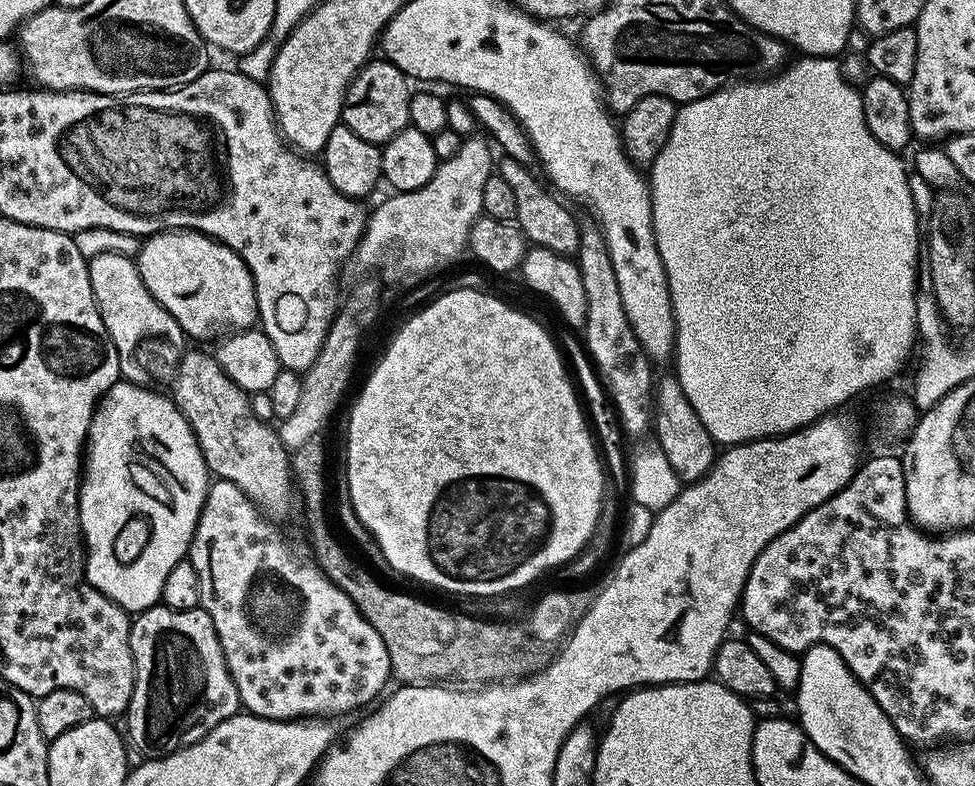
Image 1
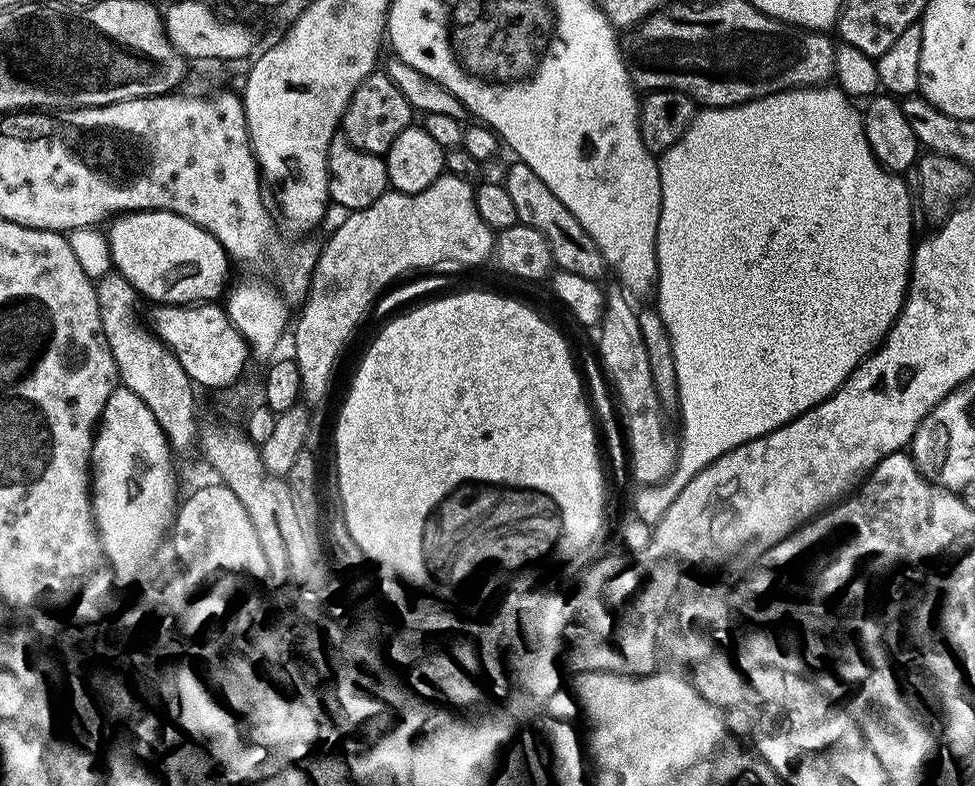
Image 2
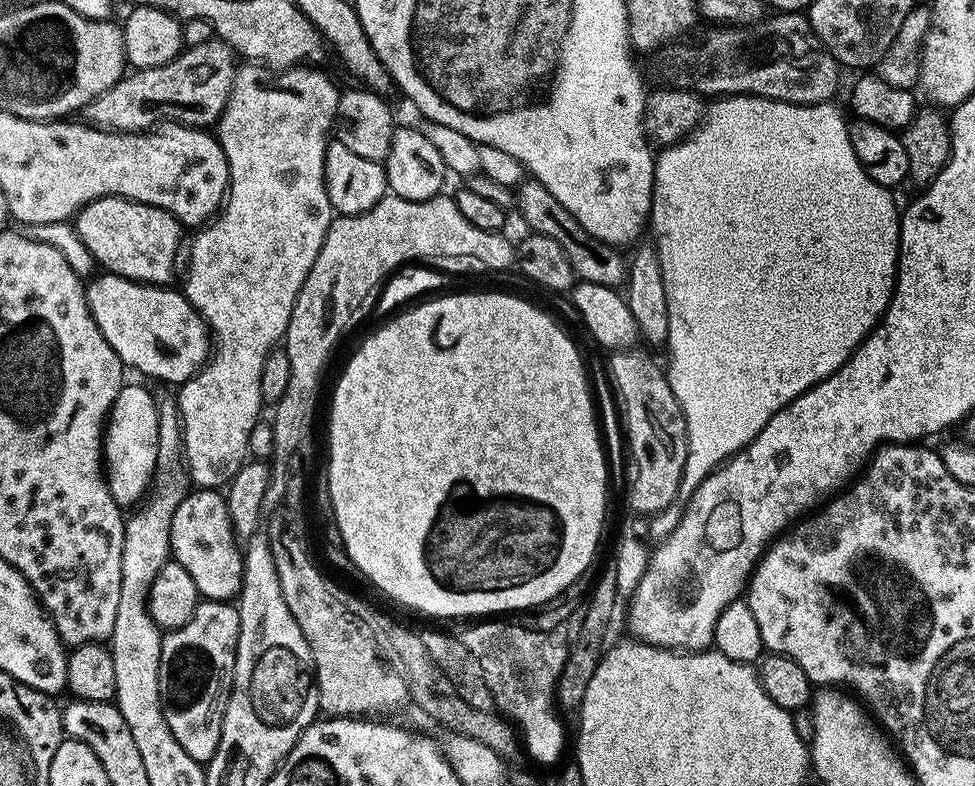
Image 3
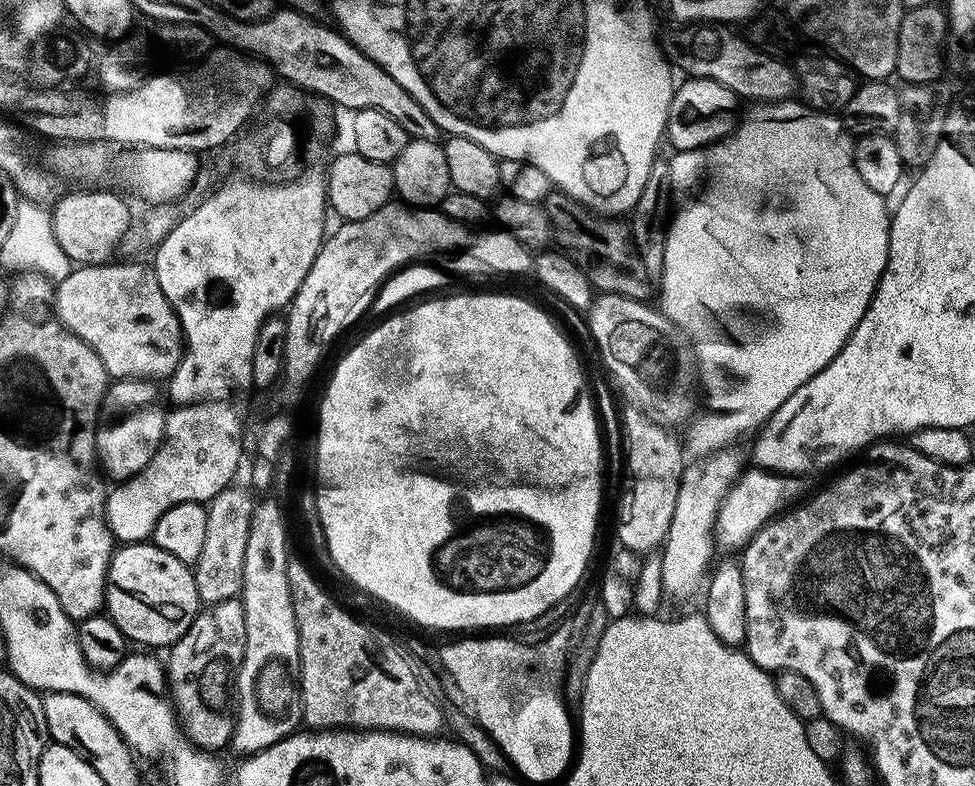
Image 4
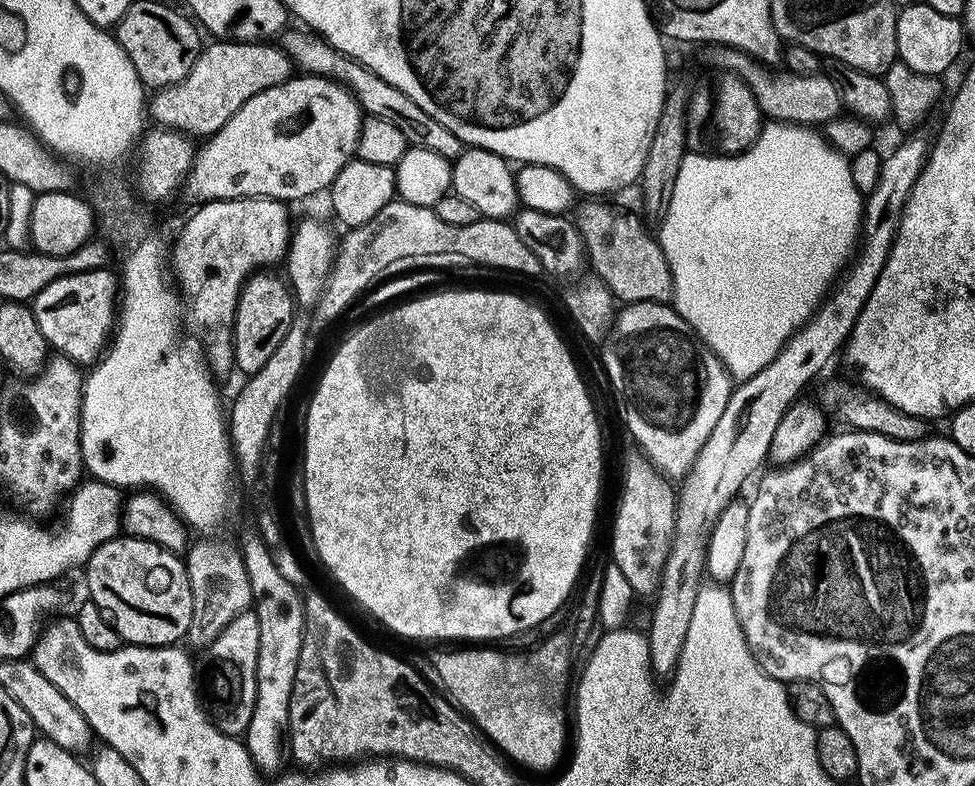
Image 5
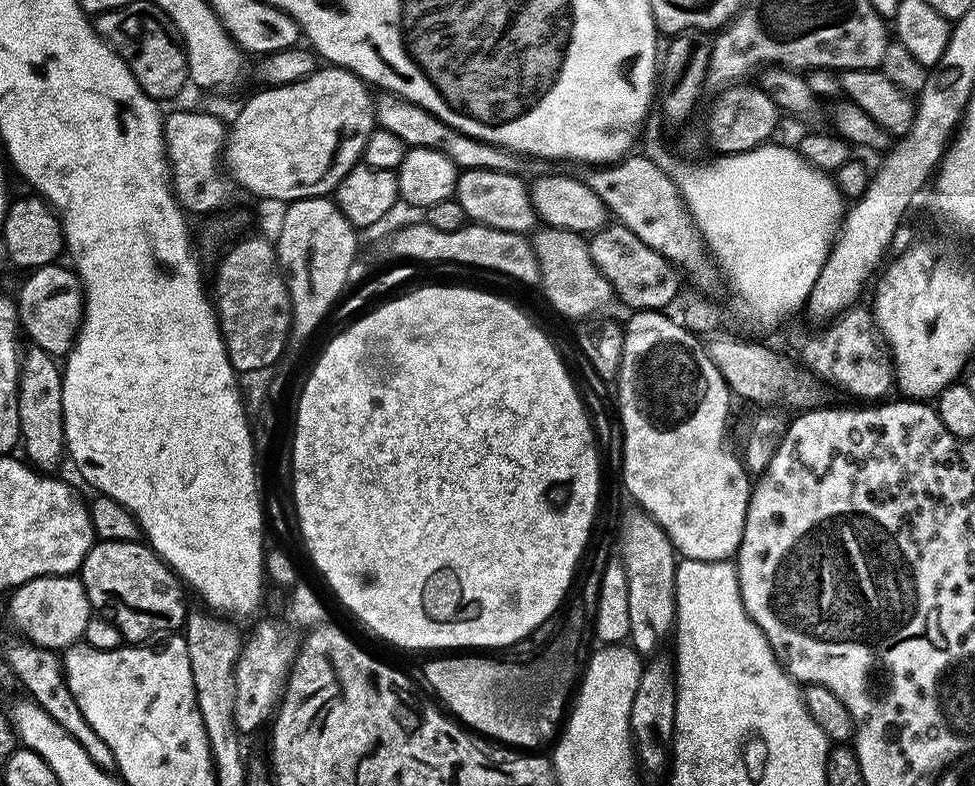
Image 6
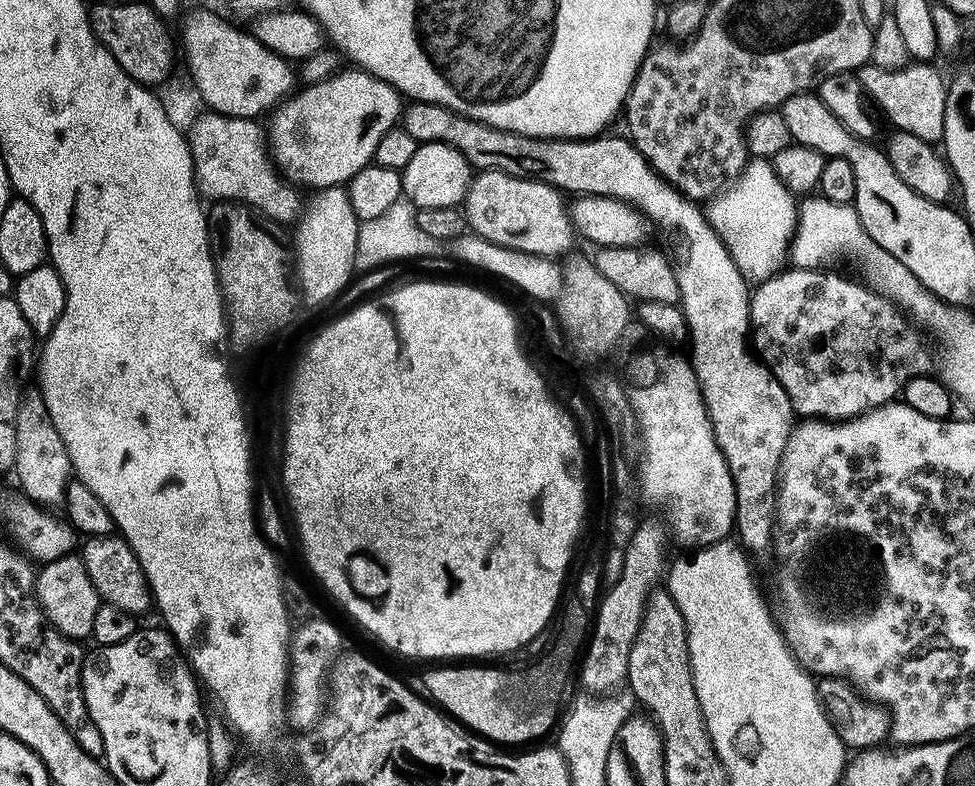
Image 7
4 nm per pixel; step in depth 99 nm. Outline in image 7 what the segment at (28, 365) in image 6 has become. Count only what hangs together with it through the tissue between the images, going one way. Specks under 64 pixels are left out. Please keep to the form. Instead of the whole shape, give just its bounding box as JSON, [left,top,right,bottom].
[14,391,73,510]

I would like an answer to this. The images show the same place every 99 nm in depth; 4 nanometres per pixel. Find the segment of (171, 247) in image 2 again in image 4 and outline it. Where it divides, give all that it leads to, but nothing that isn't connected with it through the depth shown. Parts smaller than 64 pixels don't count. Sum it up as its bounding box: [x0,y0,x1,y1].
[50,192,133,265]

